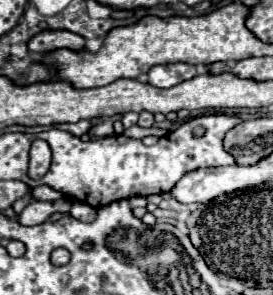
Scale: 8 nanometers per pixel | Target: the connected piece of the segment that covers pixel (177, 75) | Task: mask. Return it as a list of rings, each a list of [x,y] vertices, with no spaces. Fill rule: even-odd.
[[[161,64],[153,66],[147,72],[147,82],[157,88],[171,88],[183,80],[189,80],[195,76],[195,66],[191,64]]]

